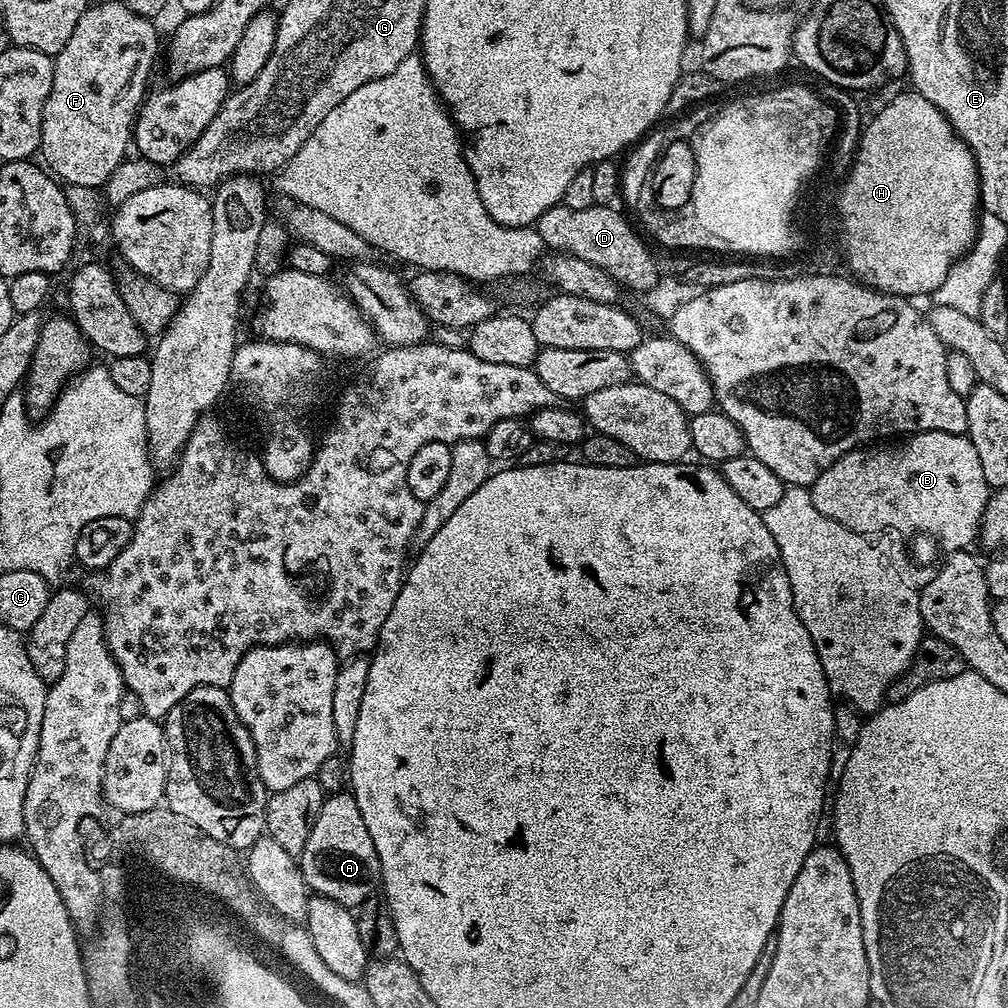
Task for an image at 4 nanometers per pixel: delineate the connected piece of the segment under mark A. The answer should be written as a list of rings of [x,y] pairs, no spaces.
[[[348,790],[331,793],[325,799],[298,859],[304,881],[315,895],[330,898],[349,910],[359,909],[362,902],[377,895],[382,884],[374,838],[370,838],[370,830],[362,822],[362,810]]]

